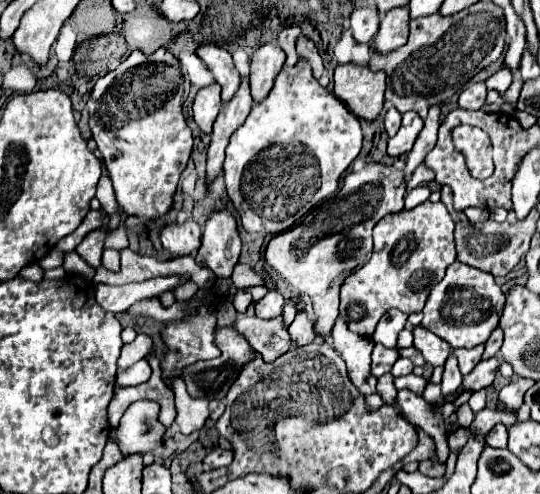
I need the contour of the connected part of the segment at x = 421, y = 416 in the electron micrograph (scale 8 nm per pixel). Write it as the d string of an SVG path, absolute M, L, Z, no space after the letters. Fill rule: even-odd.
M400 390L392 406L410 424L420 426L428 436L434 438L434 442L436 442L436 460L444 464L450 456L450 450L448 450L448 442L446 442L446 428L444 428L442 420L438 418L438 414L434 412L434 408L430 404L426 404L422 396L416 396L410 390Z

